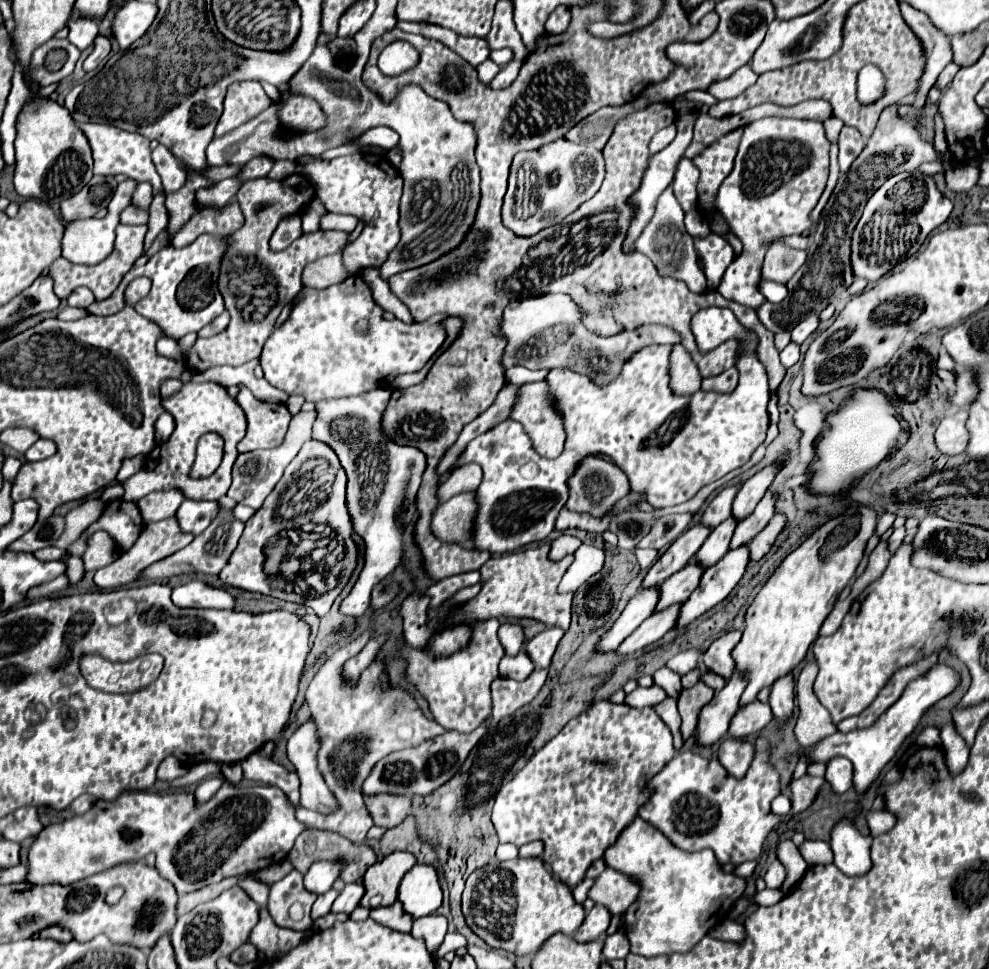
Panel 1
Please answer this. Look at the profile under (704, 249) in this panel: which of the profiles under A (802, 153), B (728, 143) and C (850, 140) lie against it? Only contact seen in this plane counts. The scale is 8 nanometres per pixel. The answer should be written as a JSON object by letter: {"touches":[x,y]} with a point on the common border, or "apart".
{"A":{"touches":[723,274]},"B":{"touches":[717,234]},"C":"apart"}

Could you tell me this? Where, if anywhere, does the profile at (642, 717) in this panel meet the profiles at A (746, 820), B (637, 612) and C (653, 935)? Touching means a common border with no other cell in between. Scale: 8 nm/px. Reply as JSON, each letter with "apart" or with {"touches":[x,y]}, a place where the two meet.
{"A":{"touches":[661,769]},"B":"apart","C":{"touches":[619,835]}}

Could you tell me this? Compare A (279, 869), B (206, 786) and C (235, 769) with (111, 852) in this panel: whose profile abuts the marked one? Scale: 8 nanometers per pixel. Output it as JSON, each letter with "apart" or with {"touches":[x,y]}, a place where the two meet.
{"A":{"touches":[271,865]},"B":{"touches":[209,799]},"C":{"touches":[230,782]}}

